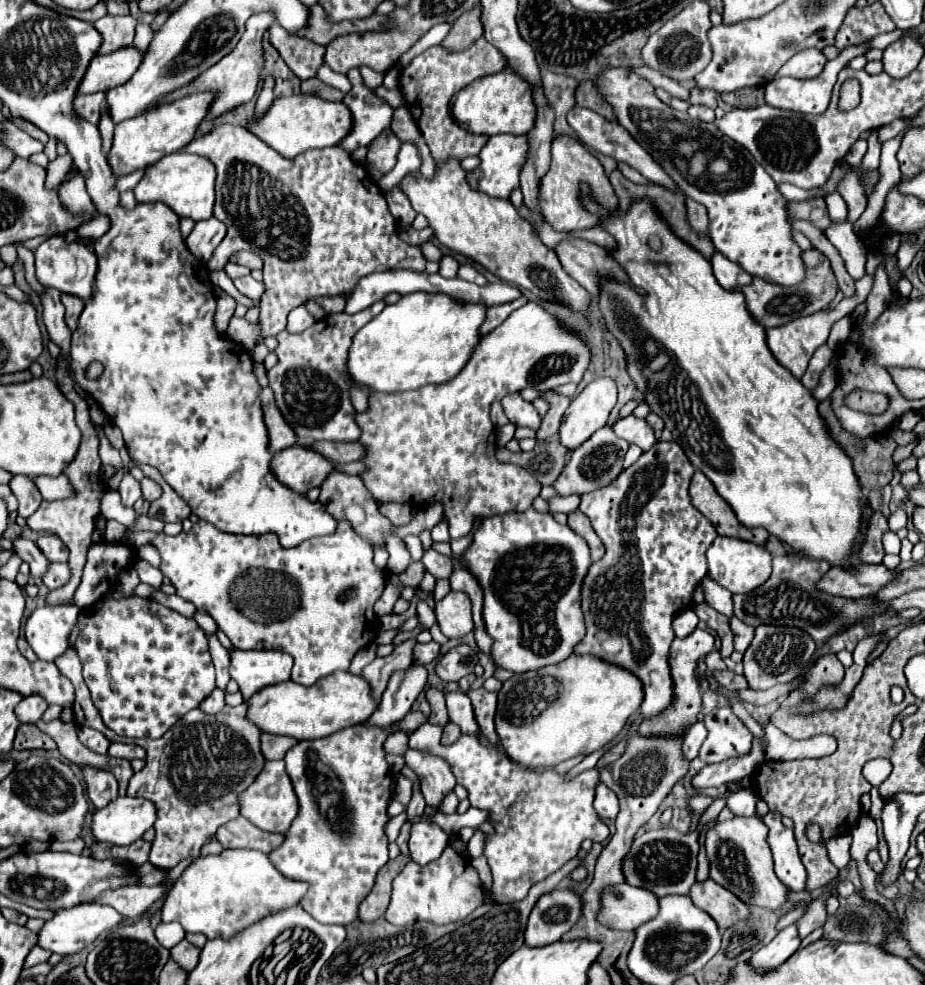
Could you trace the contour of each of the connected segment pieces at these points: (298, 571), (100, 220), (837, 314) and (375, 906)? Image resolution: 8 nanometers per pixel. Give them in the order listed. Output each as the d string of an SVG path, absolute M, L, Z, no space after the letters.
M198 521L190 533L180 533L176 537L170 537L166 533L158 533L154 539L152 539L152 545L158 549L160 553L160 571L164 577L170 579L170 583L176 587L176 593L194 603L198 611L206 611L214 621L216 625L228 635L228 639L232 641L234 647L238 649L278 649L278 651L284 651L284 653L290 653L294 657L294 667L292 667L292 681L300 683L300 685L314 685L318 679L334 673L334 671L348 671L350 667L350 661L352 657L358 653L358 649L366 647L368 641L372 643L376 633L378 633L378 617L374 615L372 607L374 603L378 601L378 597L382 595L384 591L384 585L386 585L386 575L384 575L384 569L378 569L372 561L374 557L374 547L370 543L366 543L366 539L362 539L352 527L350 523L338 523L336 531L332 535L326 535L326 537L314 537L306 543L302 543L300 547L294 547L294 549L282 549L276 535L230 535L230 533L224 533L224 531L218 531L212 523L206 523L206 521Z
M98 215L92 223L86 223L84 227L80 227L78 233L86 235L86 237L90 237L94 241L94 239L102 237L106 229L110 229L110 219L106 215Z
M862 277L858 279L858 285L856 285L856 295L848 297L848 299L842 299L834 309L824 309L824 311L818 311L814 315L808 315L808 317L800 317L800 319L794 319L786 325L780 325L780 327L772 327L772 329L766 329L766 341L768 341L768 347L770 351L774 353L774 357L778 359L778 363L782 363L786 369L790 369L790 373L800 379L808 367L808 361L810 357L814 355L814 351L826 343L828 339L828 333L832 329L832 325L842 319L844 315L852 313L860 303L866 301L870 289L872 289L872 283L874 279L872 277Z
M398 855L398 859L388 861L376 875L376 883L374 889L370 891L370 895L360 903L360 911L358 911L358 919L364 923L372 923L376 919L380 919L390 903L390 889L392 889L392 879L402 871L402 867L410 861L410 857Z

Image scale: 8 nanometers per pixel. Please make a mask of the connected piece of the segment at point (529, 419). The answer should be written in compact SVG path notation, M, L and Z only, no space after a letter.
M518 393L506 395L502 399L502 407L504 407L504 413L510 419L510 423L514 423L516 427L530 427L530 429L538 431L538 427L542 423L542 417L532 407L532 403L524 401Z

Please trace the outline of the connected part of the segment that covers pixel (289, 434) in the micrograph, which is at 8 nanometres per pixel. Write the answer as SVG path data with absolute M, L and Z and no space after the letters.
M264 387L260 399L264 405L264 421L270 435L270 453L278 453L286 447L292 447L298 441L298 437L294 435L292 427L282 419L282 413L274 403L274 391L270 391L270 387Z

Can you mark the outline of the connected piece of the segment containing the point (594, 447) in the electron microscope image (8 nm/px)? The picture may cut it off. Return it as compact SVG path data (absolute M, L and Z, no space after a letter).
M602 427L596 431L588 441L584 441L580 447L572 451L570 463L564 467L562 475L554 481L554 489L558 495L584 495L590 491L596 491L600 487L610 485L620 473L622 473L622 461L628 451L628 443L614 435L612 427Z

